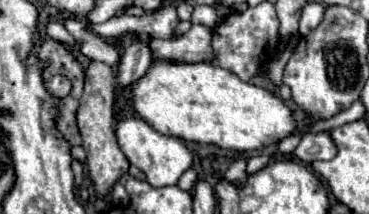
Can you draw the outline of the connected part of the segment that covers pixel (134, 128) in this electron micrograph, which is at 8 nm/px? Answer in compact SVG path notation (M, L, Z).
M120 118L116 122L116 138L118 138L120 150L124 152L128 162L138 166L146 174L146 178L152 186L176 184L178 178L182 176L182 172L186 172L192 166L192 154L184 146L182 140L168 138L168 136L162 136L162 134L150 130L150 126L140 118Z

